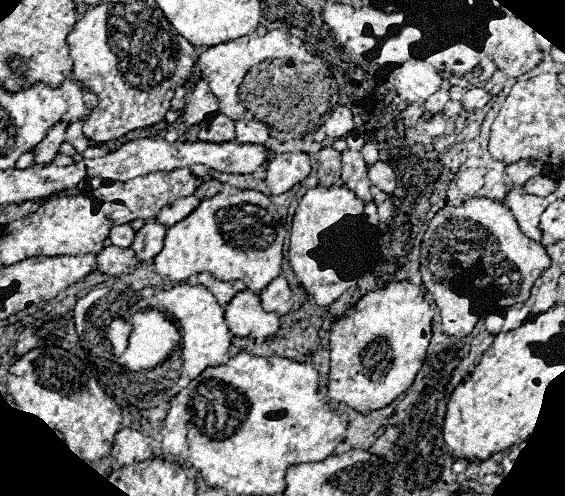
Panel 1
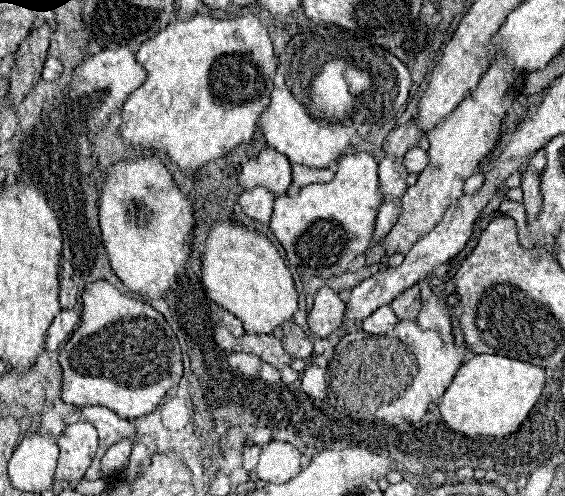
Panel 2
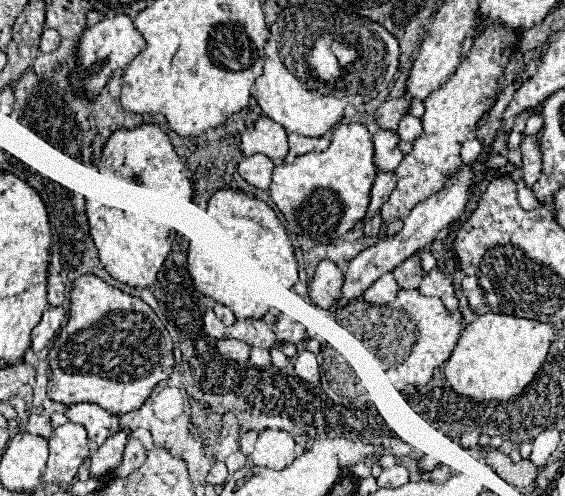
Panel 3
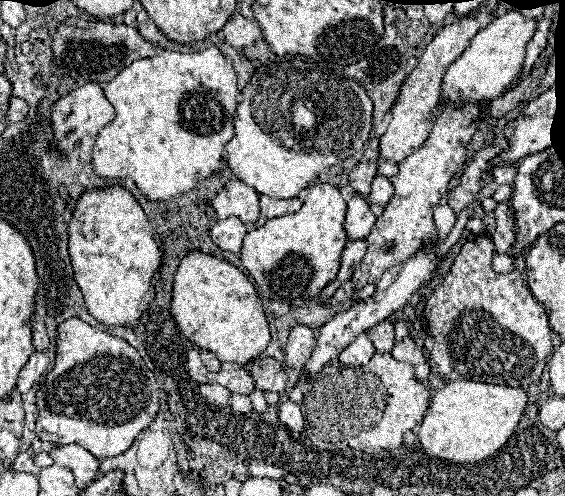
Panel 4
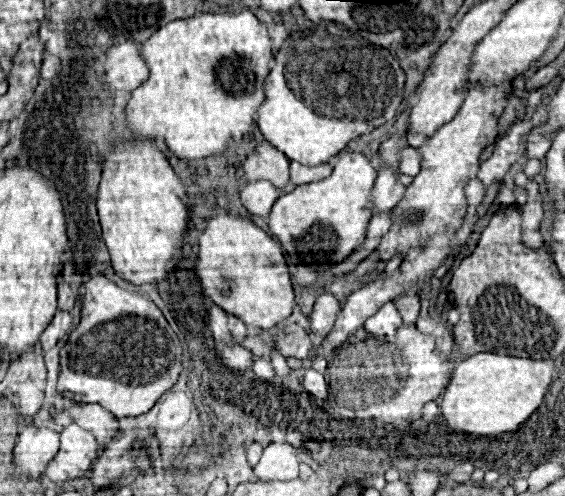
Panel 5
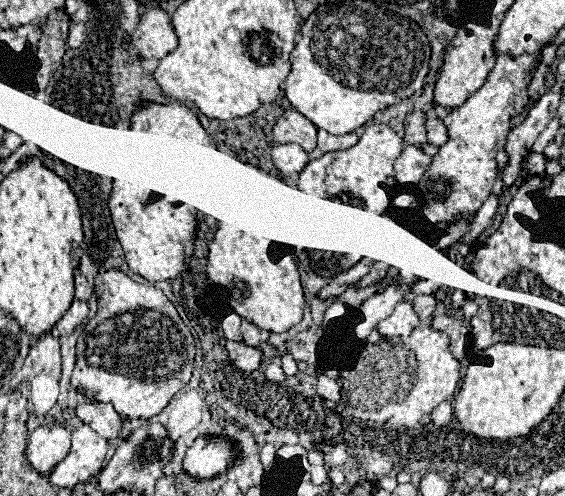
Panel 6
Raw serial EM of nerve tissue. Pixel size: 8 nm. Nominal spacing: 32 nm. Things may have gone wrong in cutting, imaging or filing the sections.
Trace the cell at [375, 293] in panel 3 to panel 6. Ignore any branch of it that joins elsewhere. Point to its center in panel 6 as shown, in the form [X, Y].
[404, 321]

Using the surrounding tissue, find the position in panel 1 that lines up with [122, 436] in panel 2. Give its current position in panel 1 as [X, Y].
[524, 197]

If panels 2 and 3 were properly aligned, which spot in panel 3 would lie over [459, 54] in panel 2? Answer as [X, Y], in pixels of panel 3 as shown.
[452, 18]

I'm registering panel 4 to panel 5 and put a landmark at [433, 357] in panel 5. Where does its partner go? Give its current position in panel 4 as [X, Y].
[409, 386]

